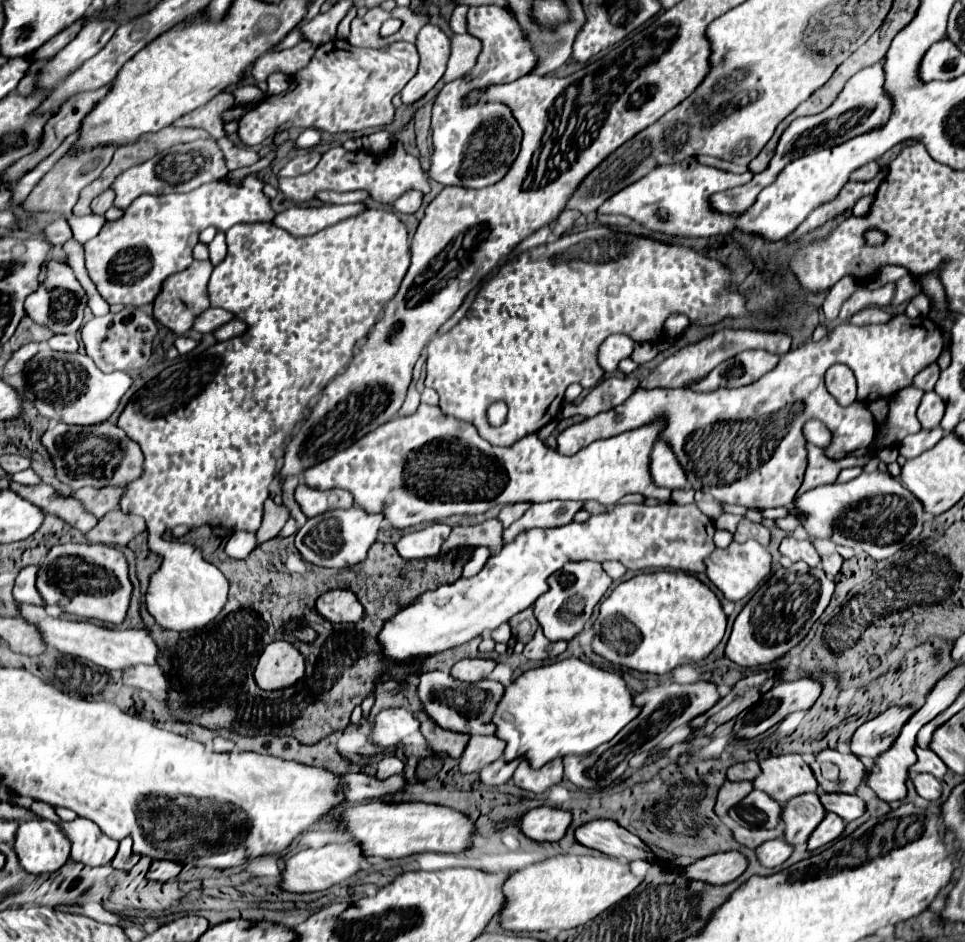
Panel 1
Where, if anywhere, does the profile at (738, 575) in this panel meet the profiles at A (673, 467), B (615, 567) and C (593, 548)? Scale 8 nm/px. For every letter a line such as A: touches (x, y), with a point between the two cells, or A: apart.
A: apart
B: apart
C: touches (708, 558)

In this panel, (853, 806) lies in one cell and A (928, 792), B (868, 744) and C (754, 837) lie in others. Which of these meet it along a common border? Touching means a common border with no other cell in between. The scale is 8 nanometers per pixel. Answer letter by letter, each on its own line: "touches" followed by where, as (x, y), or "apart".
A: apart
B: apart
C: apart

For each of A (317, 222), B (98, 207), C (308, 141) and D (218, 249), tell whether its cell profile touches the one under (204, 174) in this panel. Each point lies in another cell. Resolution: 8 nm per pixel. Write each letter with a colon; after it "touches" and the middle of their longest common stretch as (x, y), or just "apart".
A: apart
B: touches (114, 195)
C: apart
D: apart

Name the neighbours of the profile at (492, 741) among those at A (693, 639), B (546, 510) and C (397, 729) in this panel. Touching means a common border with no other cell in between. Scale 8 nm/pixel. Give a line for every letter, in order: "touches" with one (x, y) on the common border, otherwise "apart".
A: apart
B: apart
C: apart

